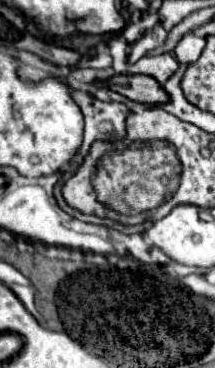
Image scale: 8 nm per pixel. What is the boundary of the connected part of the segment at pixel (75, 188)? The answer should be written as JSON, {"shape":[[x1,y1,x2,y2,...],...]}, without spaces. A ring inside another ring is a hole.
{"shape":[[90,168,86,172,76,172,66,184,64,184,64,198,70,206,78,208,86,214,98,214,98,216,112,216,116,218,114,210,108,210,106,204,98,200,96,188,92,184,92,178,96,176,96,168]]}

